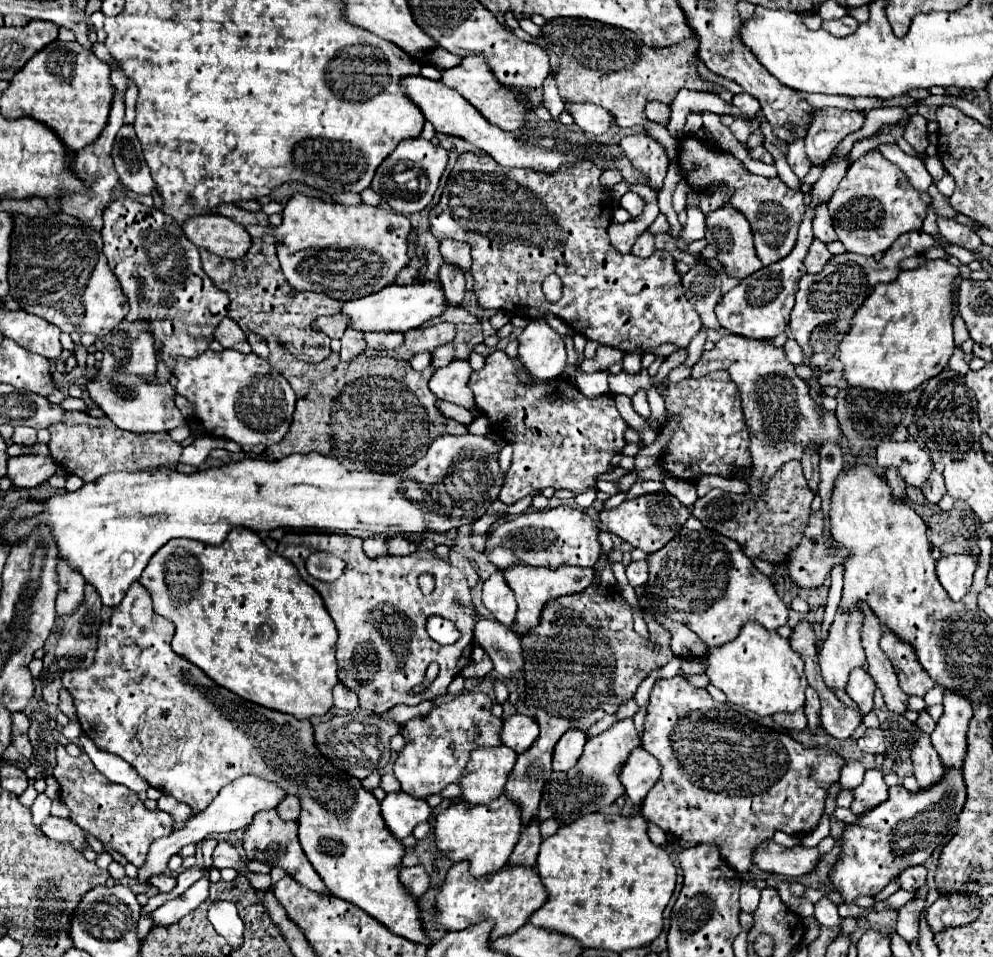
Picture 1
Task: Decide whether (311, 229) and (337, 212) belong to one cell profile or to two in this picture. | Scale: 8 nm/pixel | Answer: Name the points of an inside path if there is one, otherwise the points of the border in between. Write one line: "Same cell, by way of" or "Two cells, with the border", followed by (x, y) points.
Same cell, by way of (326, 231)

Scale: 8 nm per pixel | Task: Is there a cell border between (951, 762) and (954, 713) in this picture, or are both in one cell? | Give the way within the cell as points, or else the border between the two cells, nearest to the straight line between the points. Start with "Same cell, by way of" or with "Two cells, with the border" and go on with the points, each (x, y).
Same cell, by way of (952, 761)

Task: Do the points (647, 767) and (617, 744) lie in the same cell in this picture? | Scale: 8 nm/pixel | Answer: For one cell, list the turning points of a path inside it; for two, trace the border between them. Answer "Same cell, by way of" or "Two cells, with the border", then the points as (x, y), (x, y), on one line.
Two cells, with the border (624, 795), (625, 789), (619, 780), (620, 767), (623, 767), (623, 764), (627, 761), (630, 751), (642, 745)

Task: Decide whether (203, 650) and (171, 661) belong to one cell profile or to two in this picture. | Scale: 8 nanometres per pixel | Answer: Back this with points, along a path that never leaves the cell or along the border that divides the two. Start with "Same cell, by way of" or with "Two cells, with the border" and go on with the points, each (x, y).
Two cells, with the border (174, 632), (172, 649), (177, 654), (188, 658), (189, 662), (194, 662), (195, 666), (202, 668), (203, 672), (209, 675), (209, 678)

